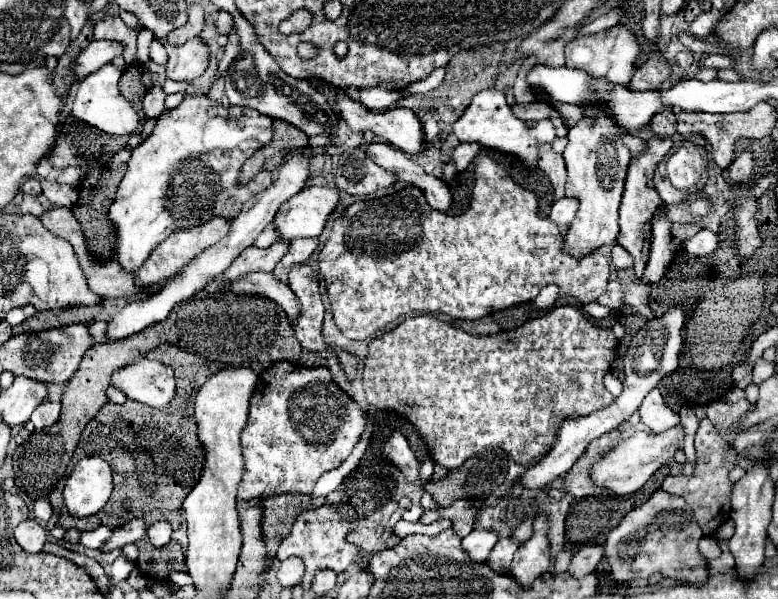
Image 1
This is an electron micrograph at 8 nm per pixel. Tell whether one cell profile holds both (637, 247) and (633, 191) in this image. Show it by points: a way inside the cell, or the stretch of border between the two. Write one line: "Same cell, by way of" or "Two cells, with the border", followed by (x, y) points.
Same cell, by way of (634, 219)

